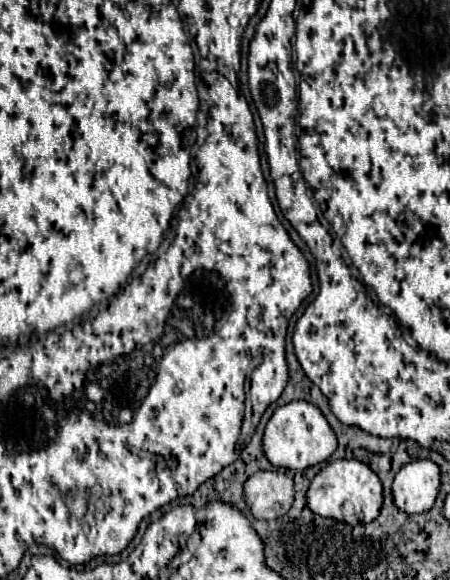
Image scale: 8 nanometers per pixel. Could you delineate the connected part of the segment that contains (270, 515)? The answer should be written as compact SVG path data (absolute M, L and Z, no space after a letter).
M258 471L246 481L244 493L256 519L276 519L294 503L294 481L280 471Z

